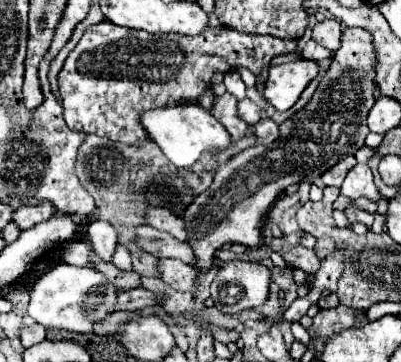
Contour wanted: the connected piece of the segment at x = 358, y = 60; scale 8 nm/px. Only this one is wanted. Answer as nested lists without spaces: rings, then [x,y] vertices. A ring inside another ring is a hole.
[[[345,29],[341,35],[341,49],[333,55],[331,67],[321,77],[317,91],[313,93],[311,101],[291,115],[285,123],[279,125],[279,137],[271,145],[257,145],[249,147],[235,157],[231,157],[227,163],[219,165],[215,171],[215,179],[211,187],[203,193],[199,193],[193,203],[187,207],[183,221],[187,231],[187,243],[195,251],[195,269],[199,273],[207,273],[215,261],[215,251],[221,249],[227,243],[239,243],[249,249],[259,247],[263,243],[261,231],[263,231],[263,219],[265,213],[269,213],[275,199],[289,187],[303,181],[313,183],[323,171],[331,169],[339,159],[347,155],[355,155],[369,133],[367,127],[367,113],[371,111],[375,103],[375,47],[371,33],[365,29]]]

